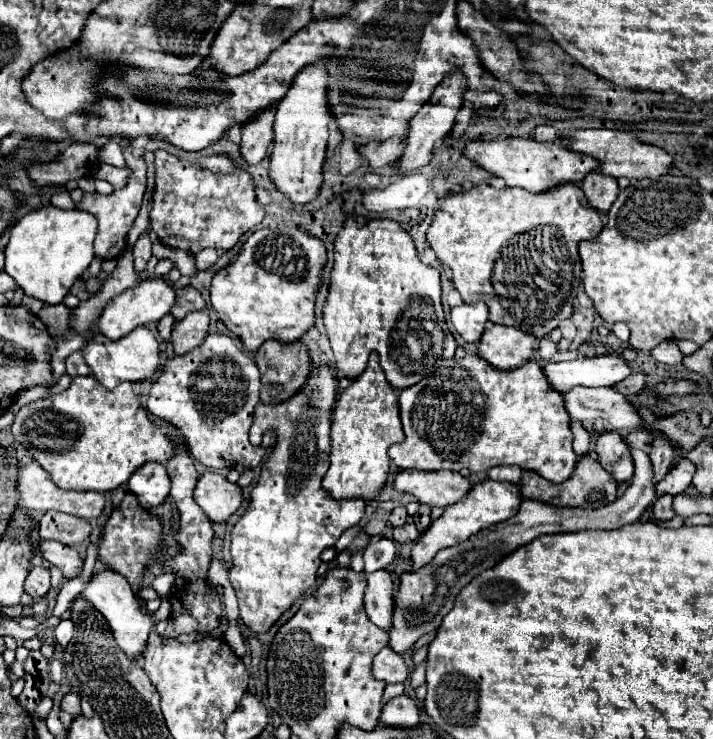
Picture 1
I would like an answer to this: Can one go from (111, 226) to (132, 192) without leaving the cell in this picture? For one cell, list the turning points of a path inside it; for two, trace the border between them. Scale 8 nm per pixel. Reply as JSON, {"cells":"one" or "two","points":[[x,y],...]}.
{"cells":"one","points":[[116,220]]}

